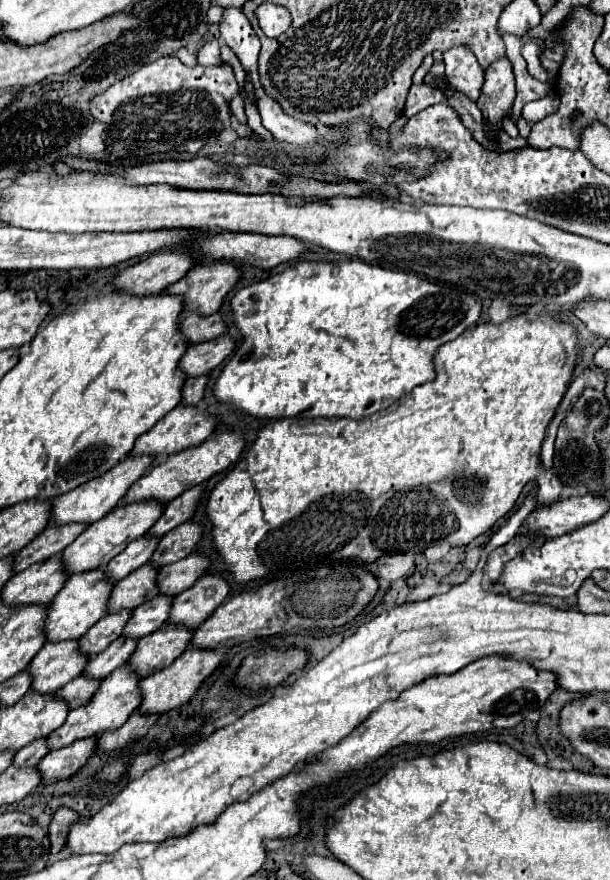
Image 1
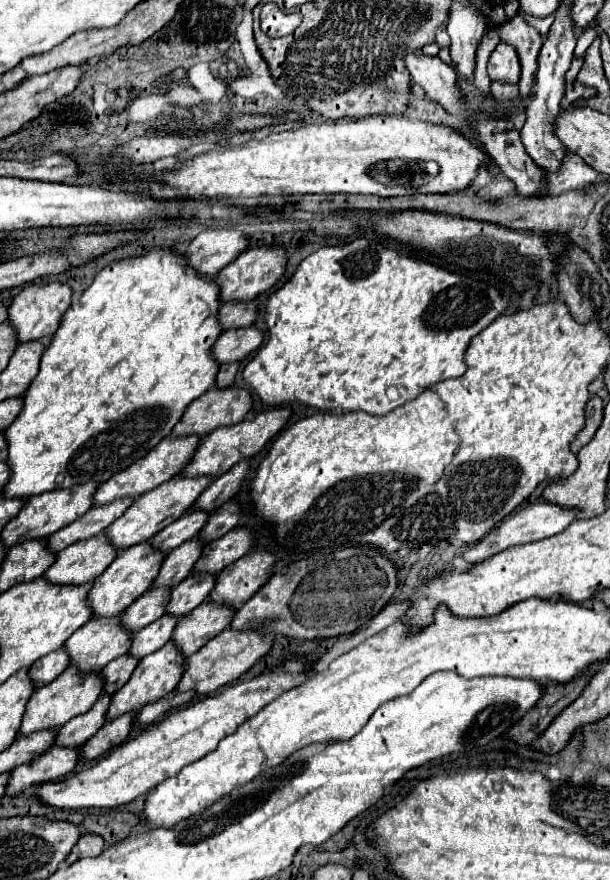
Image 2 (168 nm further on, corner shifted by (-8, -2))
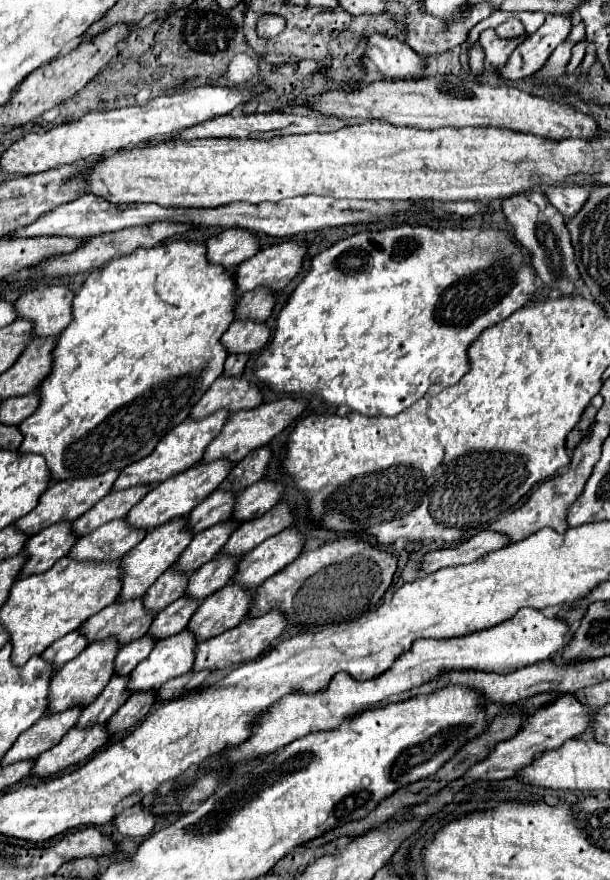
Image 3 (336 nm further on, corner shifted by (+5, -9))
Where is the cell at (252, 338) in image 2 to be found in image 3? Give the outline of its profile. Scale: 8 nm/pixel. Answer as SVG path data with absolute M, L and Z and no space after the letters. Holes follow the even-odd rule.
M238 319L224 333L222 343L228 353L256 353L270 339L270 327L266 323L254 323L252 319Z

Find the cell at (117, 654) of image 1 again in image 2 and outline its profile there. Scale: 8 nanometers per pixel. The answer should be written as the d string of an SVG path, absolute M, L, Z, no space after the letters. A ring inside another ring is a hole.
M161 616L159 620L151 622L147 628L141 628L131 636L131 648L127 654L133 658L143 658L163 648L169 642L175 624L177 620L173 616Z

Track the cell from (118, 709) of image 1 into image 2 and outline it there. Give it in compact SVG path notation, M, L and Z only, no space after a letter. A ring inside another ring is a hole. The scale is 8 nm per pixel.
M171 642L167 646L163 646L163 648L159 648L157 652L141 658L137 668L133 670L129 682L111 696L111 704L107 708L105 722L111 722L111 720L115 720L115 718L119 718L123 714L133 714L139 708L143 708L147 704L153 704L161 696L167 696L177 686L179 676L183 674L183 660L185 660L185 656L179 654Z

